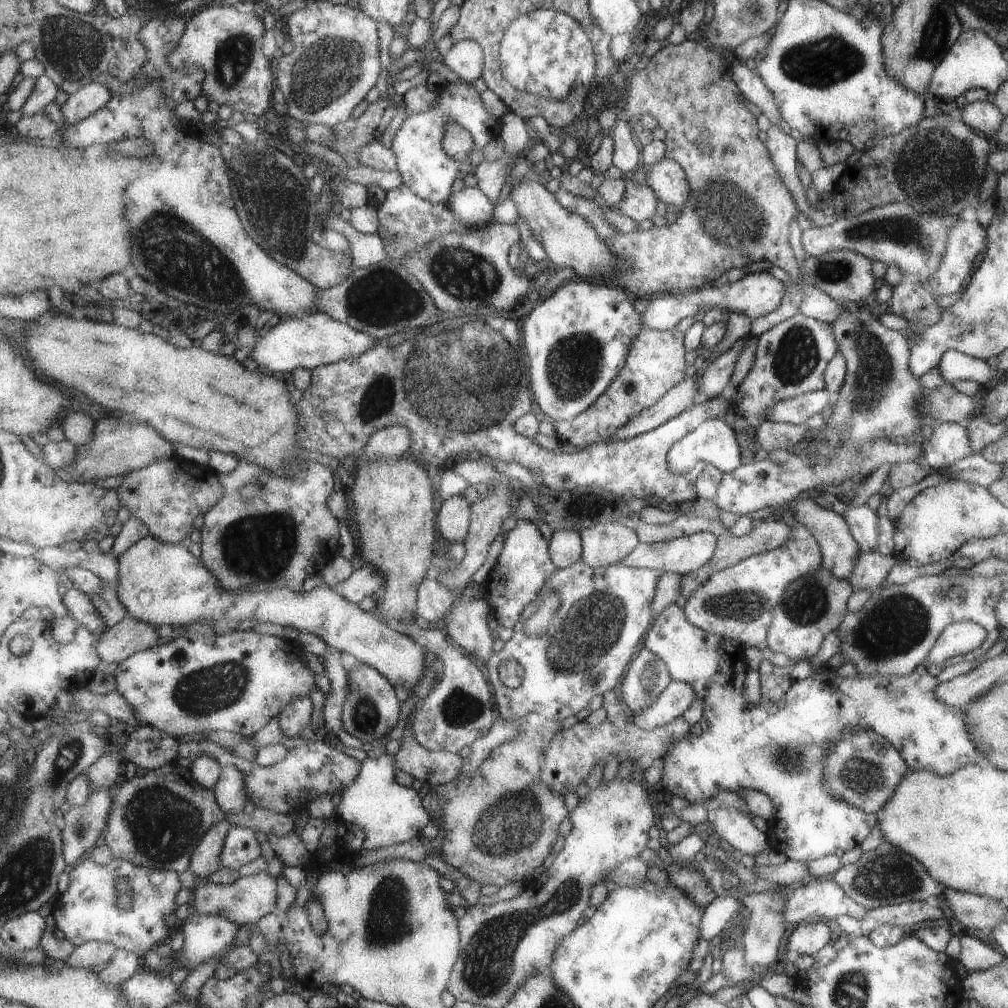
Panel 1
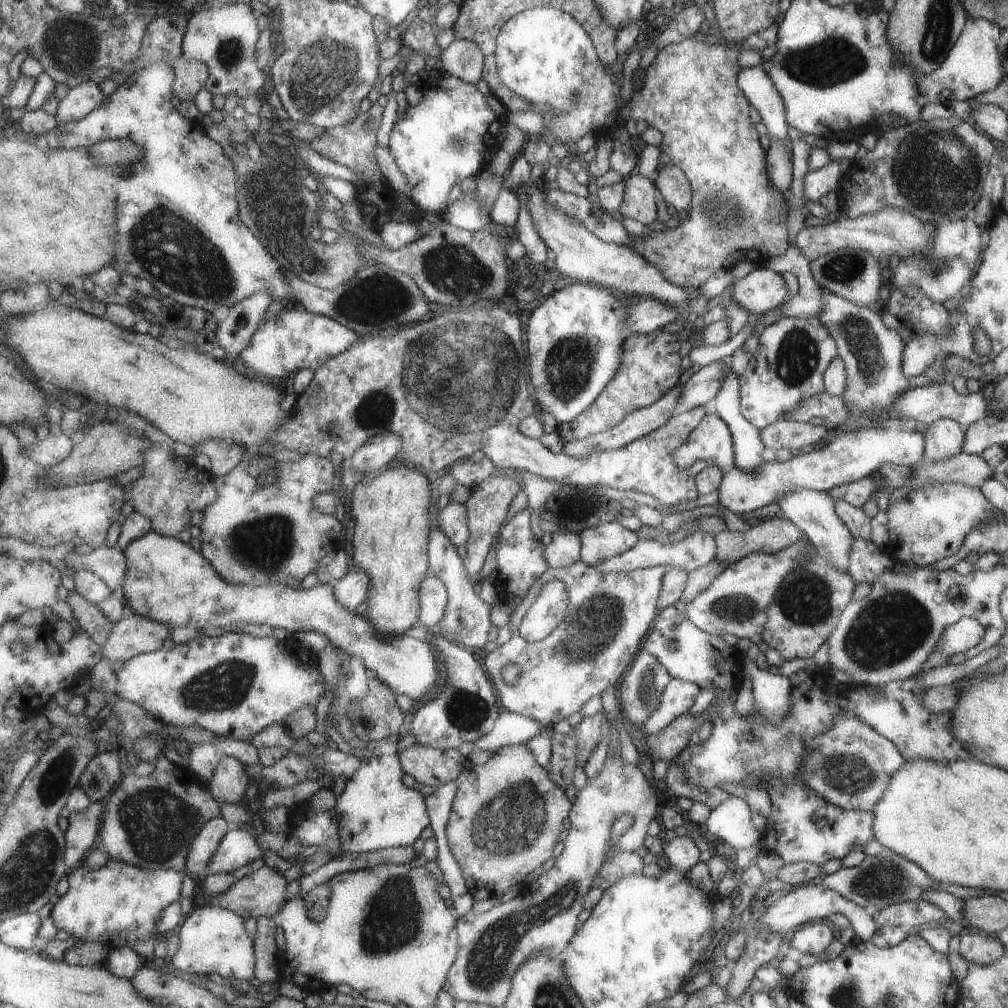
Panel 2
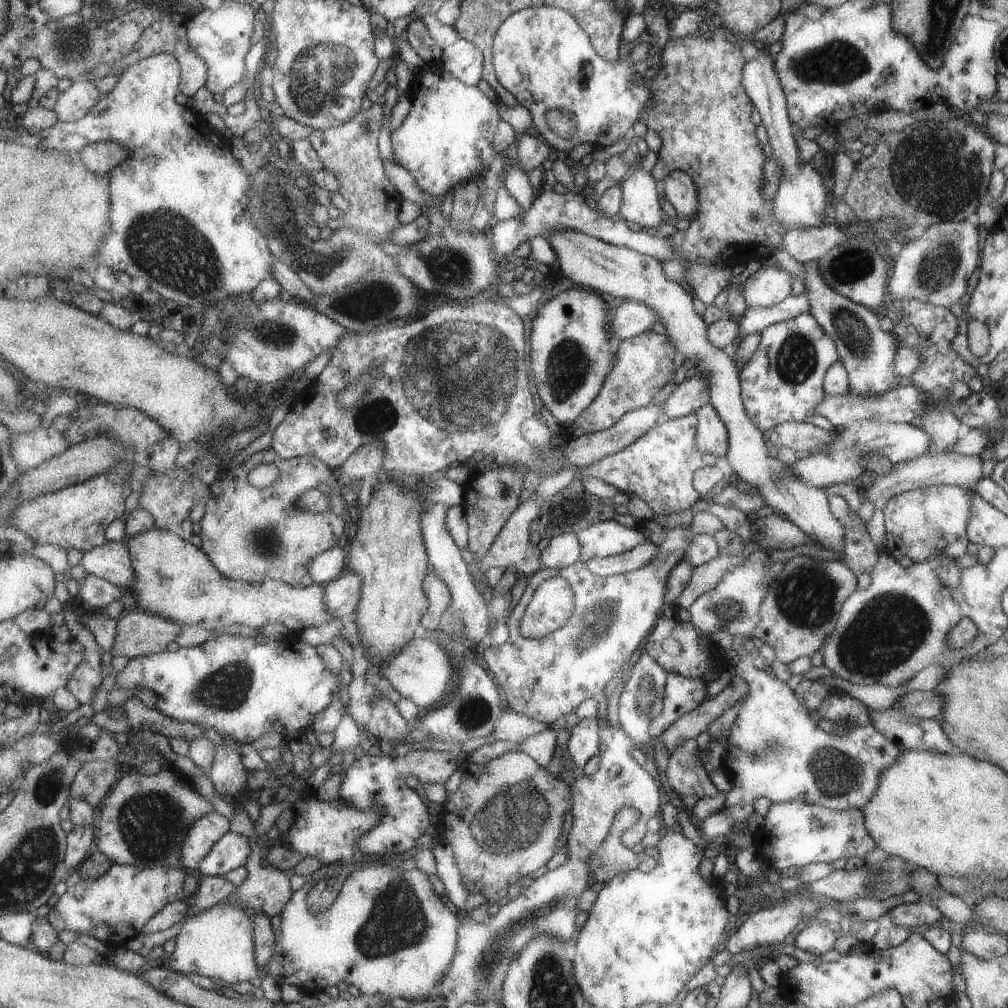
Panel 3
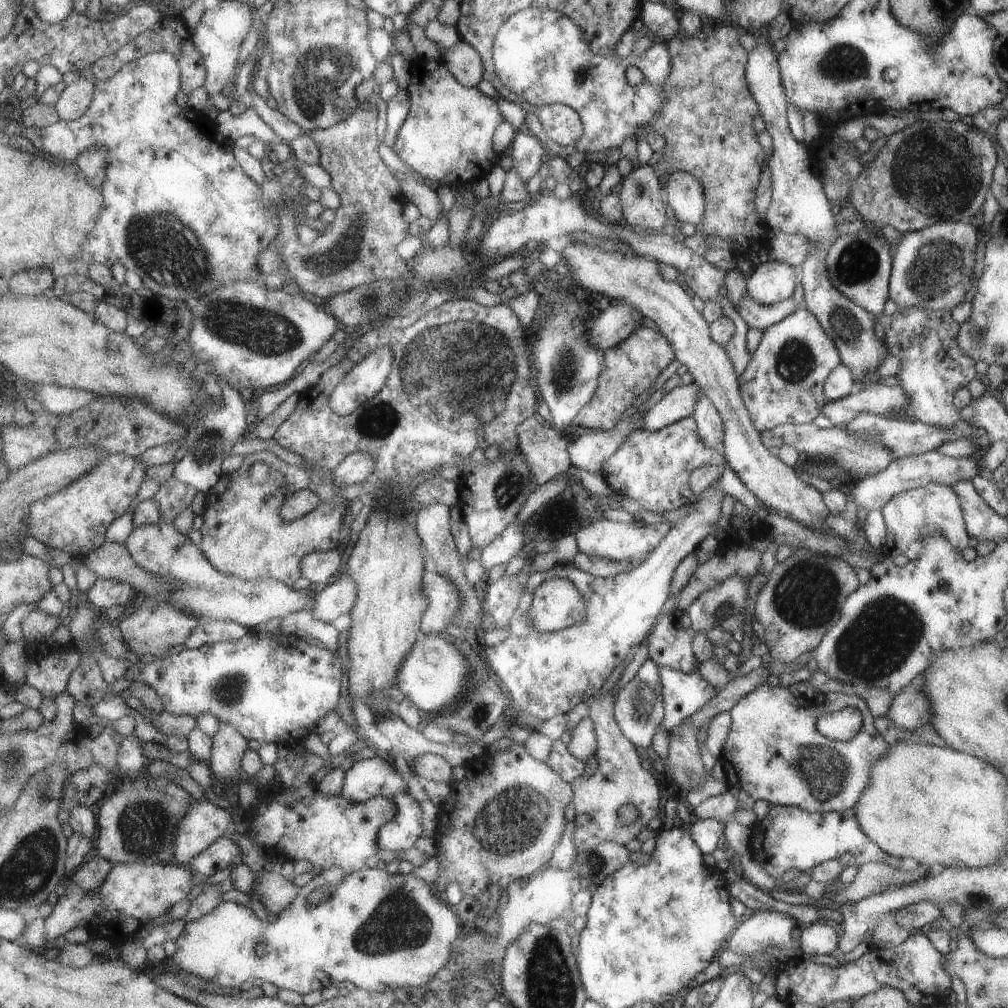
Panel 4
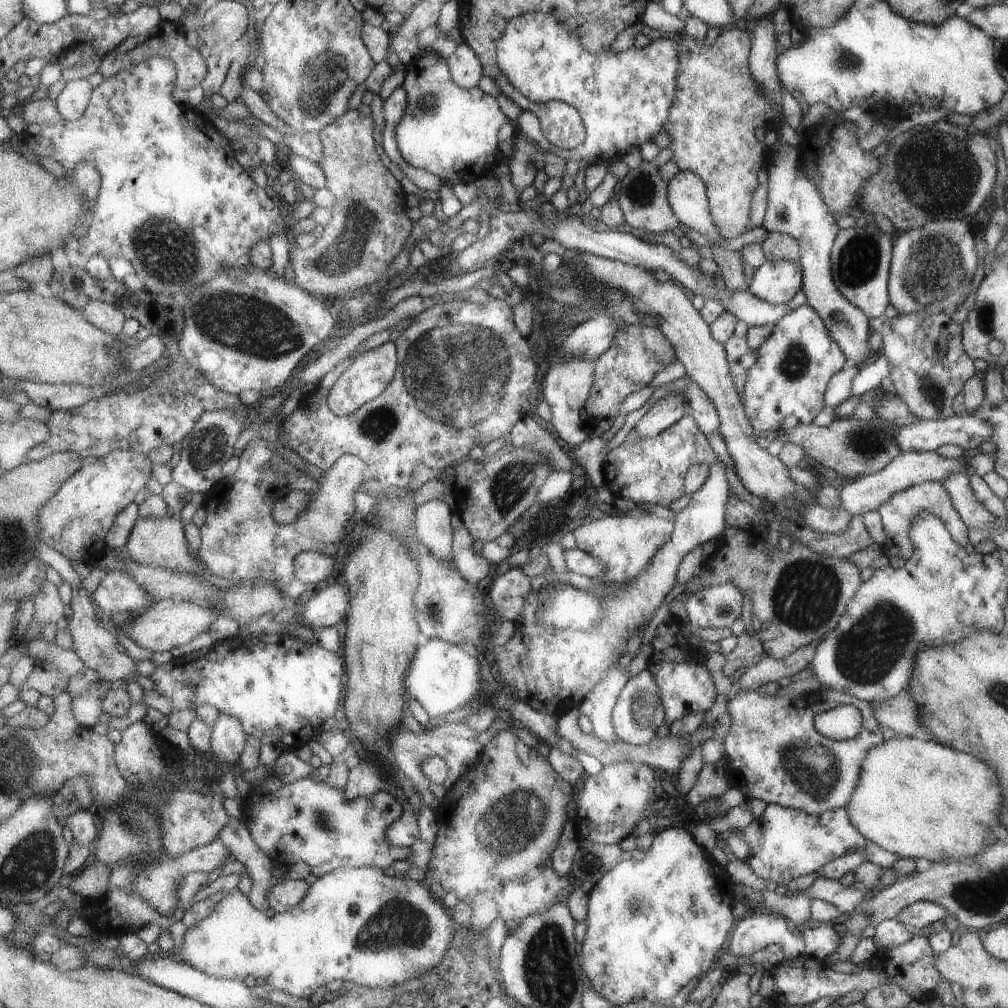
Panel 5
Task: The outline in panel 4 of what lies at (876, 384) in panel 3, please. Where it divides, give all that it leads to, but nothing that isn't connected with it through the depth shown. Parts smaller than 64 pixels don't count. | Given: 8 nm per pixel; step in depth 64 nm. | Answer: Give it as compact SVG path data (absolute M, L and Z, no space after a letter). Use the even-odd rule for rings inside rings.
M765 32L755 34L757 44L747 56L747 66L745 66L745 82L749 86L749 92L753 94L753 100L759 106L759 116L765 122L765 130L771 136L771 158L767 162L767 168L771 170L771 202L765 210L765 222L769 224L771 230L781 232L781 234L803 234L807 240L813 242L813 250L807 252L805 260L799 270L801 278L801 288L803 288L803 304L805 308L817 318L819 326L823 332L835 342L835 348L839 352L841 364L847 366L853 374L855 382L861 382L867 376L873 376L881 362L889 356L889 350L883 342L883 338L875 338L873 326L877 320L867 310L861 310L857 304L847 300L839 290L835 290L825 274L825 254L829 246L835 242L839 232L835 230L833 214L831 214L831 204L829 198L825 196L823 182L817 178L813 172L813 162L807 152L807 148L791 136L787 128L787 96L783 90L783 80L781 72L777 66L777 54L771 46L769 40L765 40Z

